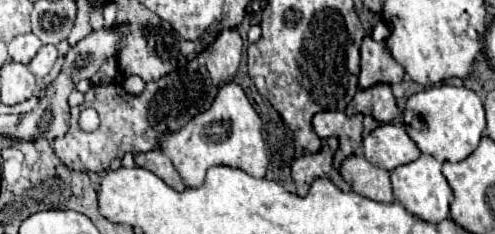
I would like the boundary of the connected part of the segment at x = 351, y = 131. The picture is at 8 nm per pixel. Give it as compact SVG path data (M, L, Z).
M322 111L314 115L312 125L320 139L338 137L340 147L334 155L334 167L338 169L346 157L350 157L363 141L362 114L348 116L343 111Z

